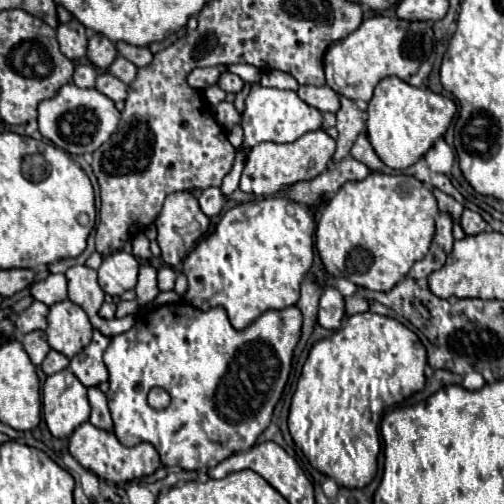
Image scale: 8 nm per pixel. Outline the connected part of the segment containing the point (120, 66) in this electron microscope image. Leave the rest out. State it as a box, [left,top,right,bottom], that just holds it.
[107,57,137,85]

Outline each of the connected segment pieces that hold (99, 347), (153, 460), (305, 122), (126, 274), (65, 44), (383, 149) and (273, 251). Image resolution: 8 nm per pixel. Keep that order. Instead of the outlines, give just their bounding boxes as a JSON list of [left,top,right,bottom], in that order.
[[69,331,109,387],[69,423,161,485],[241,85,323,147],[99,251,139,295],[57,21,87,59],[367,77,457,169],[183,197,321,329]]

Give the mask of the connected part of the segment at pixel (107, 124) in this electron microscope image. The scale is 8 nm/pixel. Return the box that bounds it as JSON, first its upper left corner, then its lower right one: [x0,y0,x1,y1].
[39,83,119,155]

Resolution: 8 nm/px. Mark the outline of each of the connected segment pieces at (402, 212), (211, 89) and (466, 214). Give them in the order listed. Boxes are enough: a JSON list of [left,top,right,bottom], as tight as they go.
[[315,173,439,291],[206,85,227,106],[461,209,487,235]]

